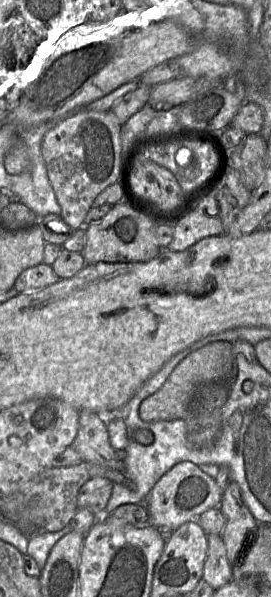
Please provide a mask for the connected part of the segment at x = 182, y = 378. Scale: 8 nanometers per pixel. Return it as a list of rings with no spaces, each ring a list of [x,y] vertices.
[[[226,341],[209,343],[188,354],[174,368],[162,387],[144,399],[139,407],[139,417],[145,422],[184,419],[197,390],[206,383],[230,383],[236,376],[236,364],[232,354],[232,344]]]

